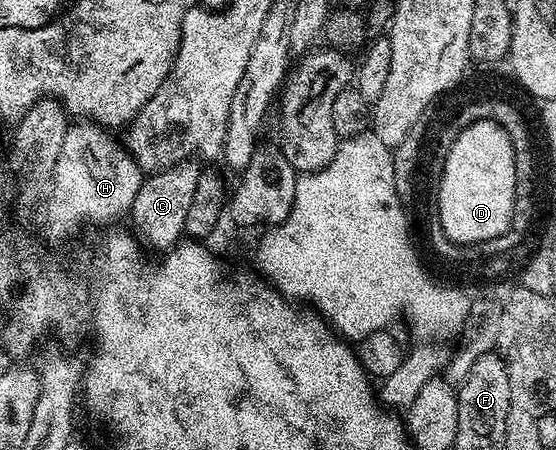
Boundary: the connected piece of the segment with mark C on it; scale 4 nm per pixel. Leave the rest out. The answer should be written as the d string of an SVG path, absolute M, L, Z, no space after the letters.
M179 162L171 168L155 171L145 179L133 202L130 219L132 218L134 226L133 233L147 247L150 245L162 252L177 245L185 231L189 207L192 205L200 174L199 167Z

